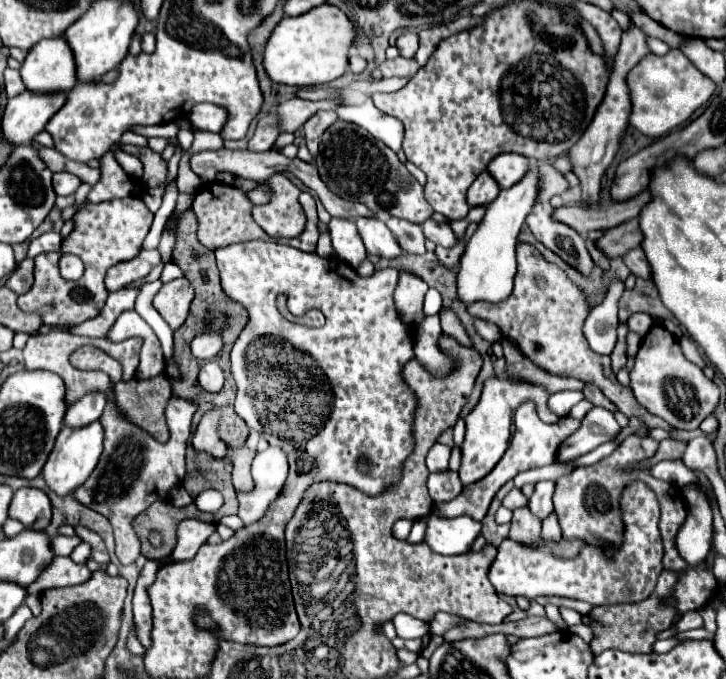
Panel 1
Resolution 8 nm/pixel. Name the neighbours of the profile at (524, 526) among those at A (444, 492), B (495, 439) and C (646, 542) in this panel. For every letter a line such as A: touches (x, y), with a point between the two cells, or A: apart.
A: apart
B: apart
C: touches (523, 543)

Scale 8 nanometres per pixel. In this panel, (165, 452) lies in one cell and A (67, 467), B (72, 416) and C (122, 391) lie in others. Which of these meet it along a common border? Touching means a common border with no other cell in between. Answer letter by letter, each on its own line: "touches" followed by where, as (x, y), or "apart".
A: touches (98, 458)
B: touches (104, 406)
C: touches (139, 425)

